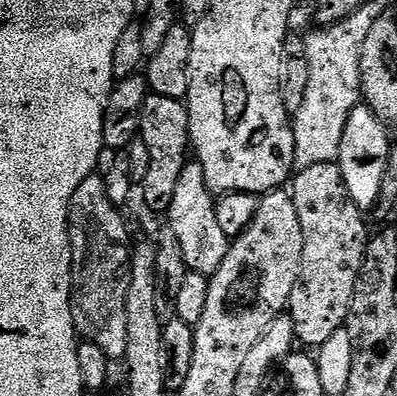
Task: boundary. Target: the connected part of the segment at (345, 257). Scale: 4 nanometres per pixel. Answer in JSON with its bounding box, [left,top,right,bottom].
[288,162,370,349]

